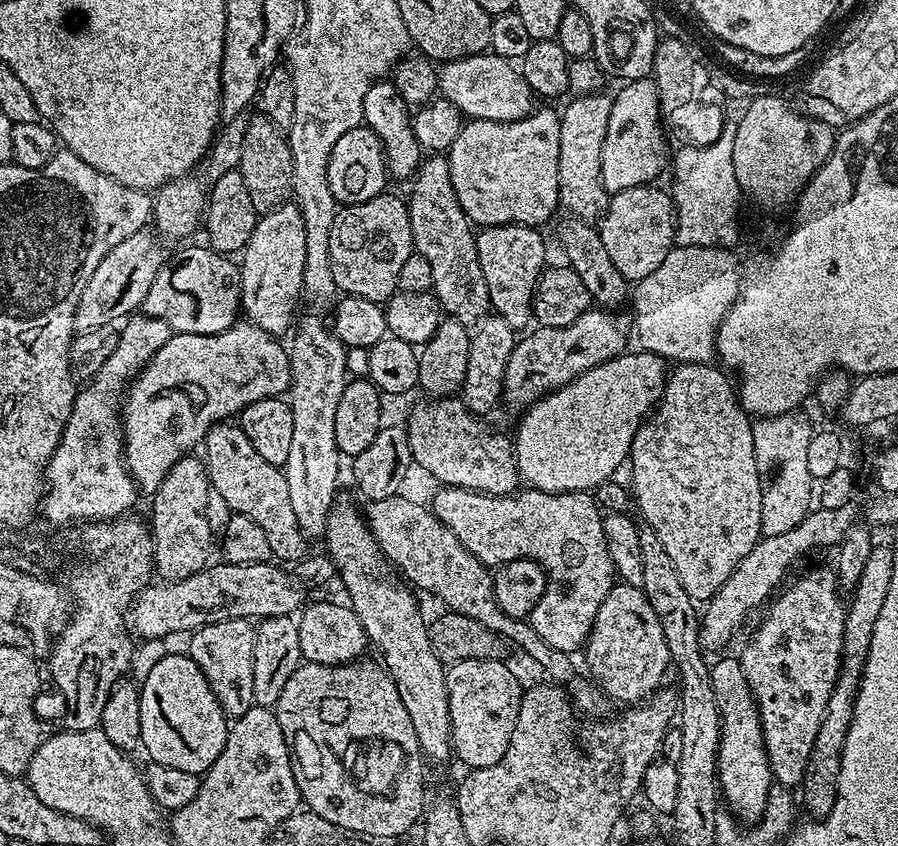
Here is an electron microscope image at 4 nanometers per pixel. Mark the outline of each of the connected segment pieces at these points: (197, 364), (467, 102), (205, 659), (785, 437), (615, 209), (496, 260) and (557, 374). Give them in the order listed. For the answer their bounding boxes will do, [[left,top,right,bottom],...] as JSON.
[[122,322,292,494],[439,54,534,122],[186,619,256,718],[752,414,814,536],[598,186,678,282],[476,224,546,330],[503,306,630,410]]

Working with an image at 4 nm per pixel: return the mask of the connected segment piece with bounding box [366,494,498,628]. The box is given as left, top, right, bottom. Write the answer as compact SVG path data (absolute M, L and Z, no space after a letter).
M404 494L373 500L367 507L366 523L384 551L385 560L413 589L437 596L448 612L474 618L487 628L495 625L498 609L489 565L470 554L470 550L466 550L466 546L462 546L453 532L432 513L431 507L424 505L423 508L418 501L407 500Z

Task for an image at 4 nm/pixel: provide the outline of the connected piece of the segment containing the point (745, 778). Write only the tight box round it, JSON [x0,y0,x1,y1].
[711,659,772,822]

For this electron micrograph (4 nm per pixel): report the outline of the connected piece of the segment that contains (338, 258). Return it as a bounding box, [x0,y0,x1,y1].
[330,194,414,305]

